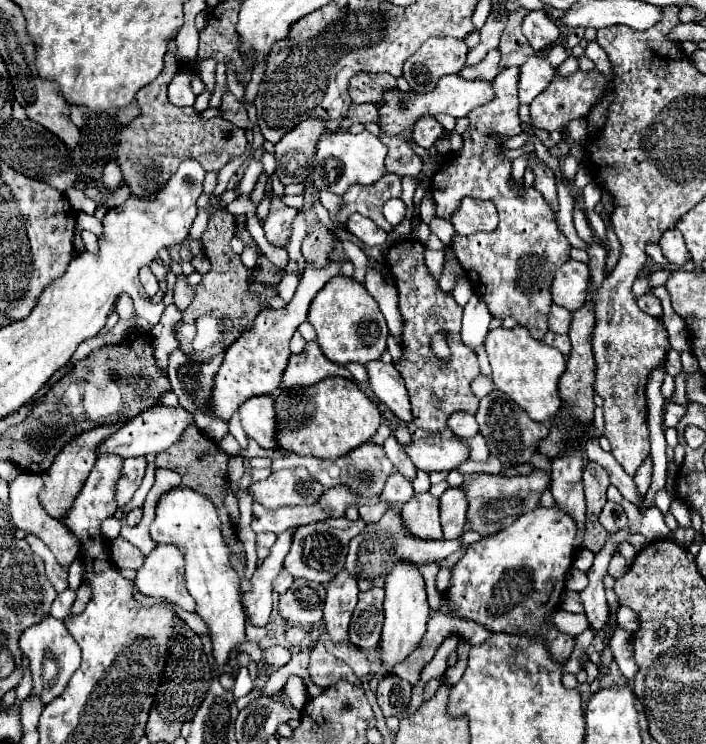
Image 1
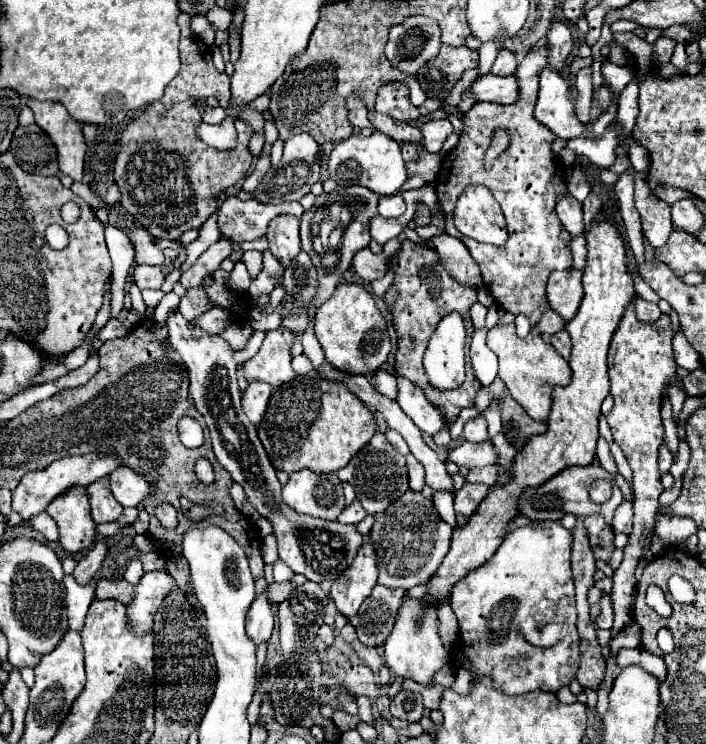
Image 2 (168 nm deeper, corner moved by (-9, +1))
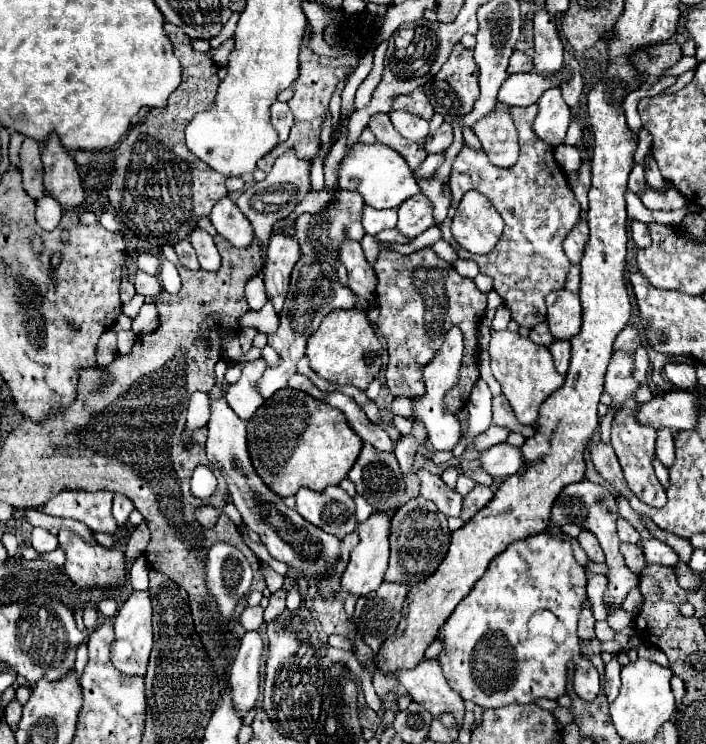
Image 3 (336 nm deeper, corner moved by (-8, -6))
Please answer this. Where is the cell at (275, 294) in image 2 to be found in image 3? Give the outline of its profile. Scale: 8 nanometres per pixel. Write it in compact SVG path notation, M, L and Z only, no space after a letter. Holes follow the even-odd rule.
M249 328L244 331L239 332L238 338L240 345L244 352L248 352L252 348L252 341L253 338L258 334L259 332L254 328Z

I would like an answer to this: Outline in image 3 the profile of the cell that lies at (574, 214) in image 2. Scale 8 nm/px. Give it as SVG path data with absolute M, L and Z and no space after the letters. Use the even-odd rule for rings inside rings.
M580 219L580 223L576 223L576 227L572 227L572 231L564 239L564 251L572 263L580 263L586 241L588 241L588 223L586 219Z

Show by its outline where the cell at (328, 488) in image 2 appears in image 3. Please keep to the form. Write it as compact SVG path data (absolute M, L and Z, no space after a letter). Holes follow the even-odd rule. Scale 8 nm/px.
M340 485L328 487L324 491L302 487L296 493L296 511L308 523L340 539L356 529L354 499Z

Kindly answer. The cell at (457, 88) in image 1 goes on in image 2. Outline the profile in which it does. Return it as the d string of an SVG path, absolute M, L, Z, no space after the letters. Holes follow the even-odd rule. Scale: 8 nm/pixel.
M487 74L473 84L473 94L477 102L499 102L499 104L513 104L519 98L519 86L515 74L497 76Z

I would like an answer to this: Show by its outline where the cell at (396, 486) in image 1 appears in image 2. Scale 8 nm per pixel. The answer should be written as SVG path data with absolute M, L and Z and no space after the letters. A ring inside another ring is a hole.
M411 454L407 456L407 468L409 468L409 486L411 486L411 490L423 490L423 486L425 486L425 482L423 482L423 468L421 468L421 464L417 464L417 458L413 458Z

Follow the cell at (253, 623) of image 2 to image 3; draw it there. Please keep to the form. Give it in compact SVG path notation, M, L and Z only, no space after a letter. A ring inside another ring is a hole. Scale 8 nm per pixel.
M246 631L240 639L238 655L230 667L230 687L238 715L246 715L258 697L260 685L260 659L264 651L264 639L260 631Z

